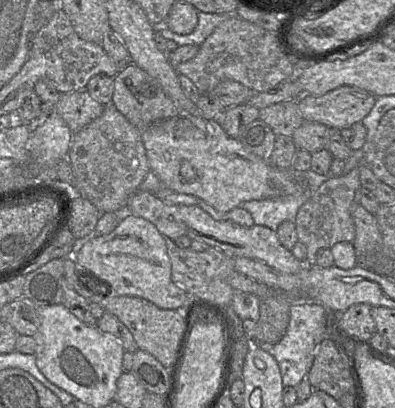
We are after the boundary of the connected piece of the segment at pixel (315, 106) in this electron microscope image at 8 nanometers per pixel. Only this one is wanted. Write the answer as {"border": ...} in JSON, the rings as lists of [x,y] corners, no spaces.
{"border":[[[341,86],[322,96],[303,94],[297,99],[305,121],[341,130],[361,122],[373,108],[377,97],[353,86]]]}

